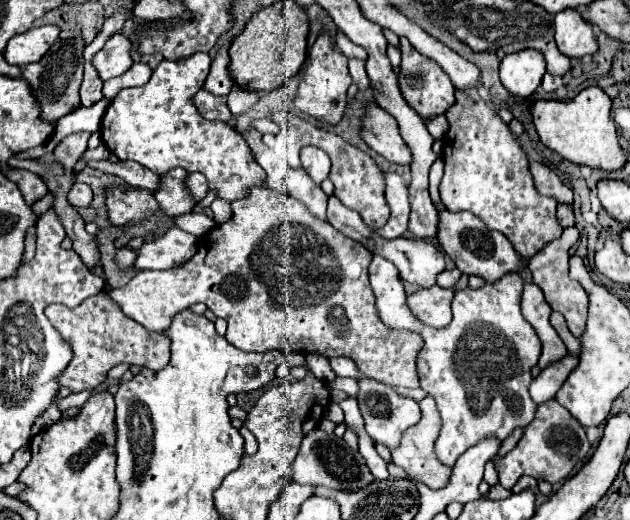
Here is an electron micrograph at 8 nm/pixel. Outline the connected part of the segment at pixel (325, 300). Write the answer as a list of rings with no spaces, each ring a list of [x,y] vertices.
[[[250,188],[244,200],[232,202],[232,210],[232,220],[212,228],[190,262],[170,270],[142,270],[126,286],[108,290],[110,300],[120,305],[126,316],[144,324],[148,332],[164,332],[176,312],[204,302],[218,318],[228,322],[226,340],[240,350],[266,352],[278,348],[286,354],[316,352],[326,358],[346,356],[370,378],[384,384],[418,388],[416,356],[424,342],[416,332],[390,330],[380,322],[368,282],[368,264],[372,260],[368,248],[312,216],[294,198],[268,188]]]

